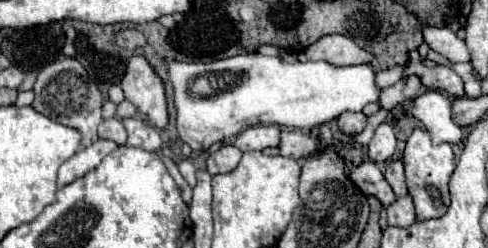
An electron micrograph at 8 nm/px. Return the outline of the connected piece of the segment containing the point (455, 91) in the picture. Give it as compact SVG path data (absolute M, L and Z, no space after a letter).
M418 50L410 52L410 66L406 68L406 74L408 72L416 72L424 80L426 88L440 88L440 90L444 90L456 98L464 96L462 78L450 66L440 66L440 64L438 66L424 66L420 62Z

